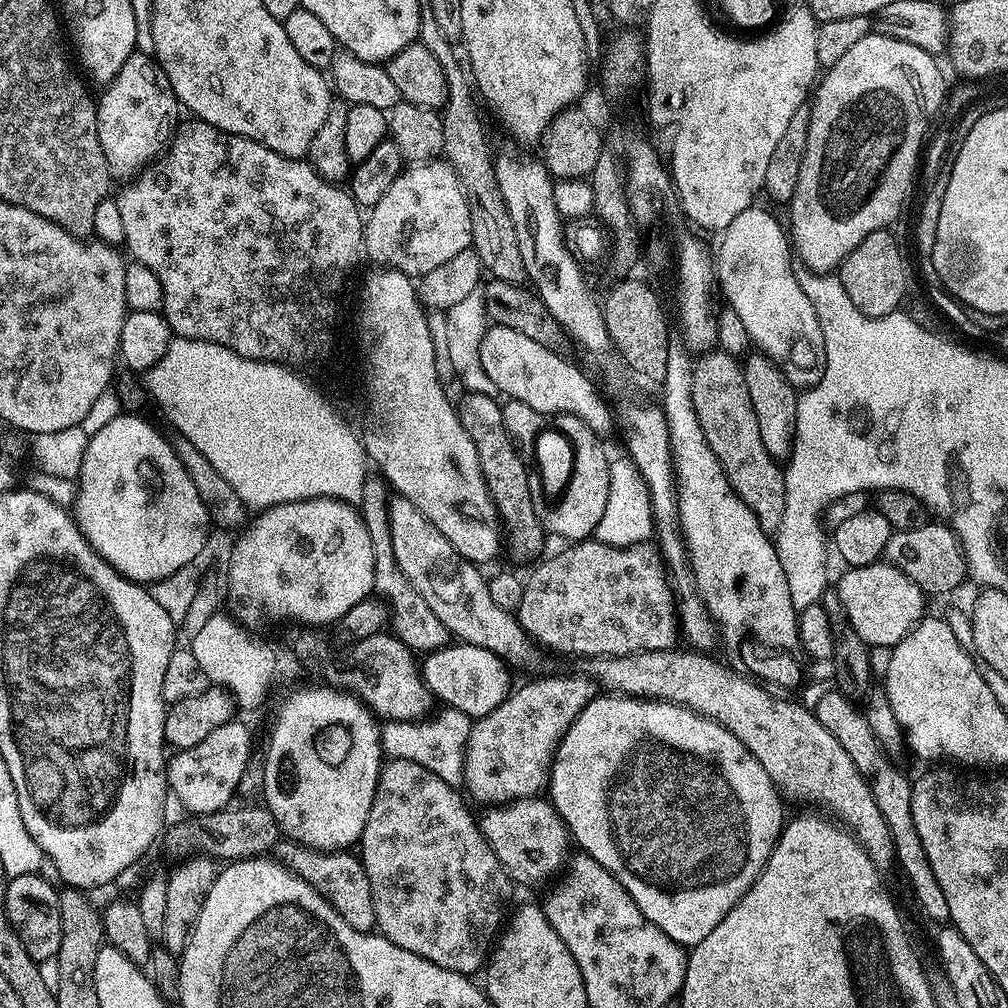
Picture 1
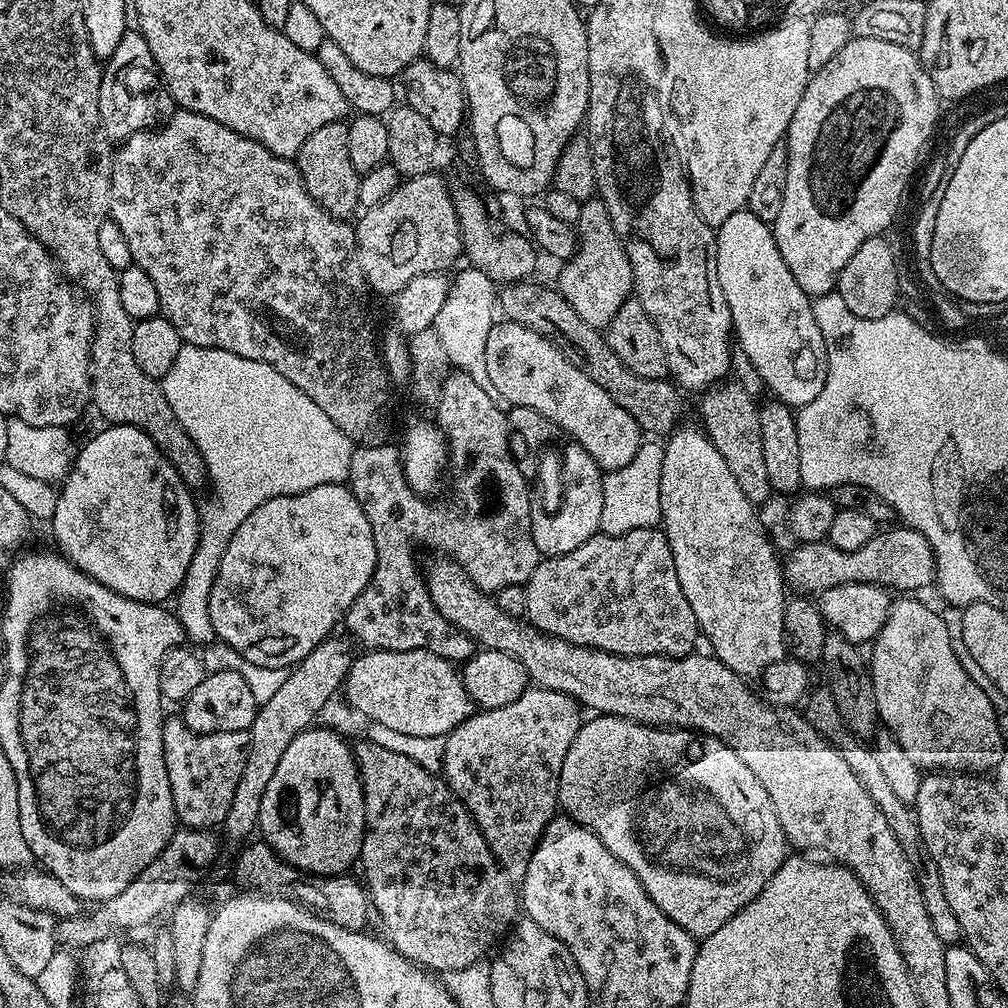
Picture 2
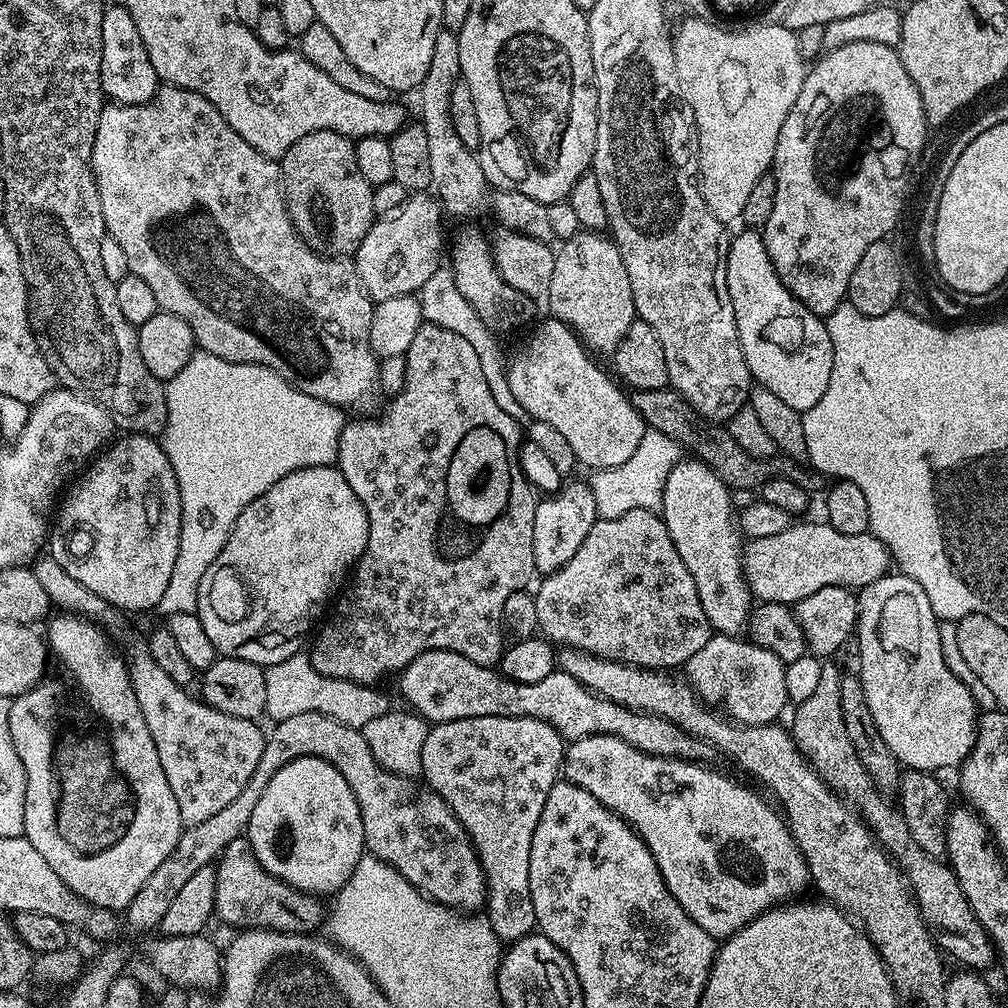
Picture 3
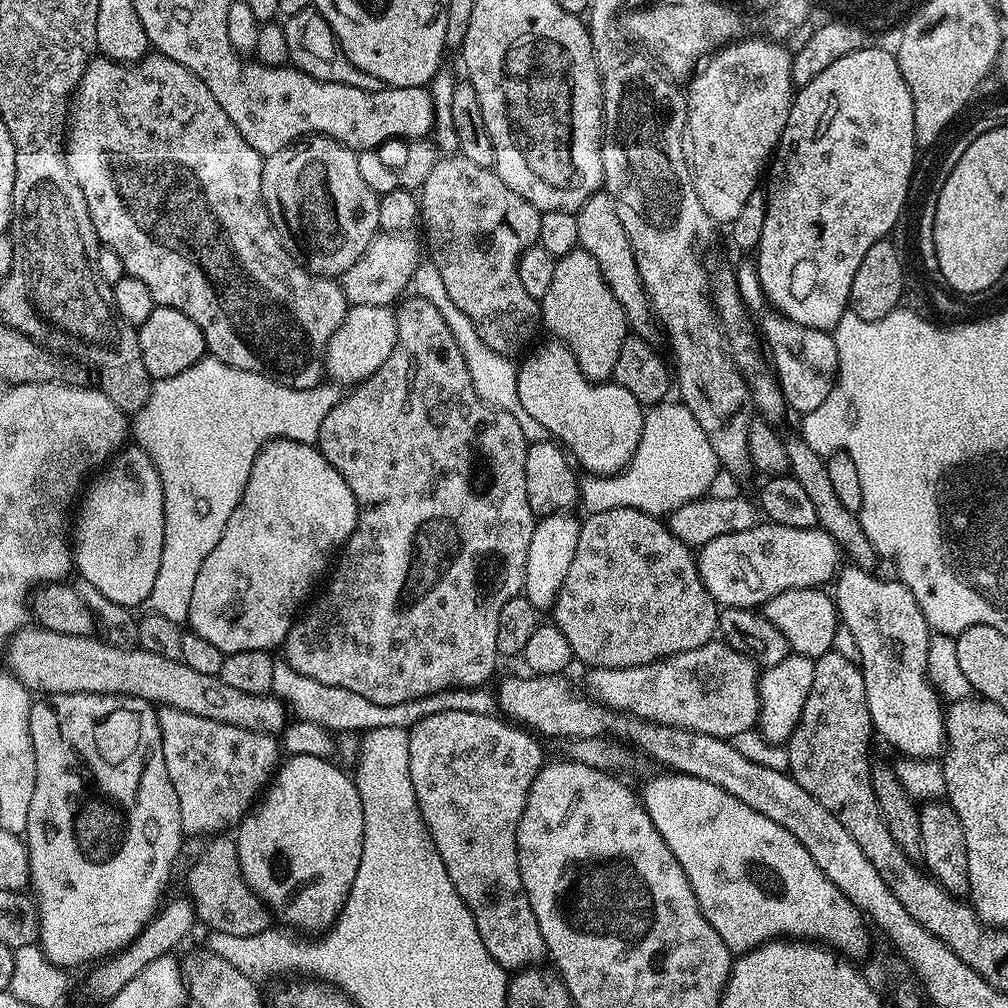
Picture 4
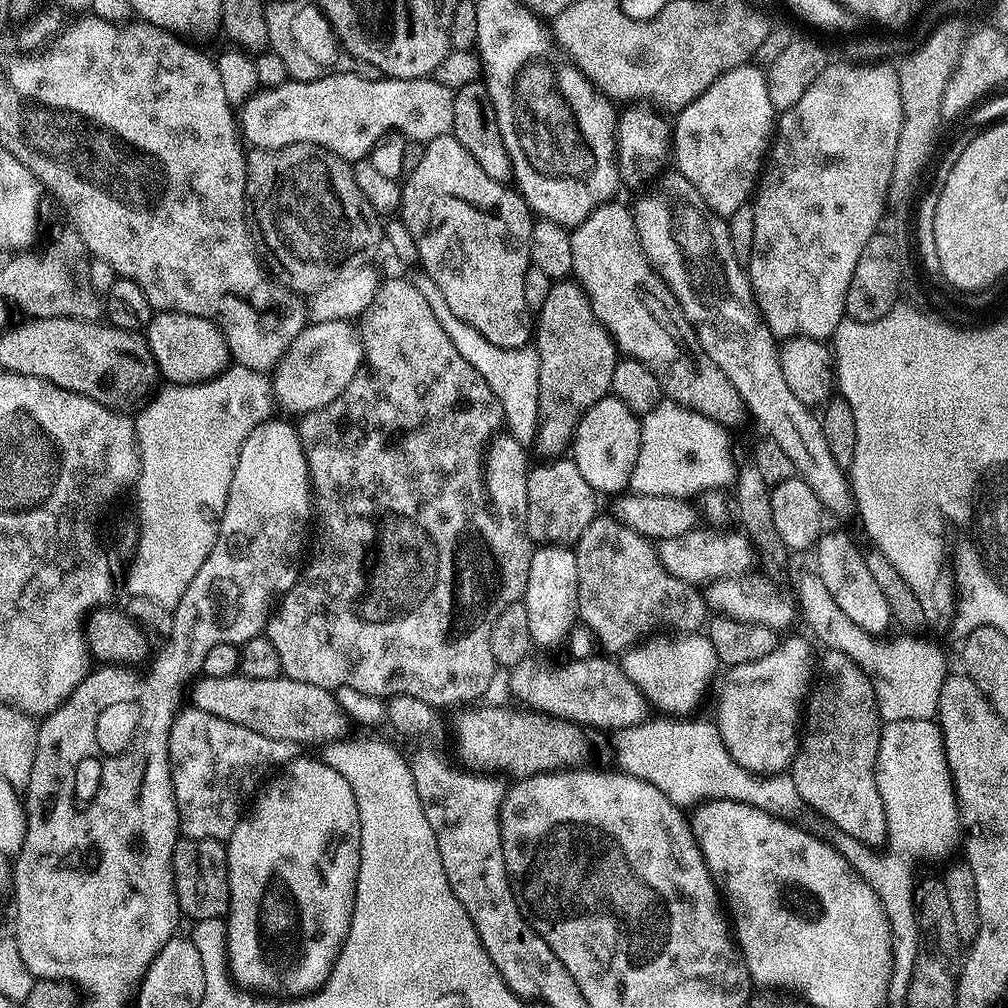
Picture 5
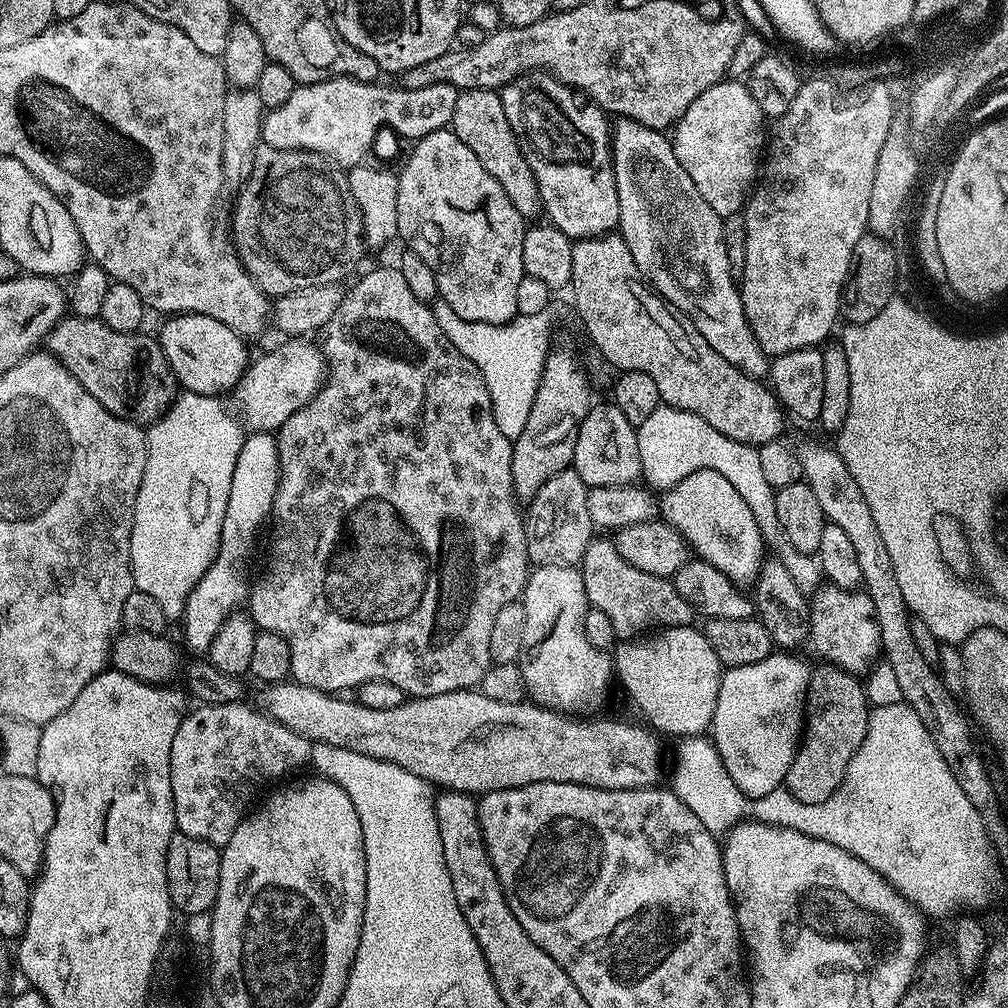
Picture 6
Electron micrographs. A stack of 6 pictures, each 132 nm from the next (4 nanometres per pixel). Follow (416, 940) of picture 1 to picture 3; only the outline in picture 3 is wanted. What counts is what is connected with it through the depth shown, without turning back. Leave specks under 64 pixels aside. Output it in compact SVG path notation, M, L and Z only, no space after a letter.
M317 712L293 714L285 720L275 721L271 727L272 732L270 728L264 742L262 758L258 758L258 766L254 770L254 774L250 774L250 782L246 782L246 786L238 793L238 798L234 798L234 802L230 802L230 806L222 806L222 810L189 823L189 828L187 825L181 831L174 850L170 850L170 854L164 859L162 866L158 866L154 870L154 874L150 874L150 878L146 878L146 882L142 882L138 894L134 894L134 898L122 912L123 919L124 916L128 919L130 927L137 928L140 932L146 931L147 928L157 929L162 920L162 914L166 914L167 907L178 894L178 890L182 890L182 885L197 870L202 870L202 866L212 864L234 838L245 835L250 822L250 814L254 814L254 805L258 802L258 798L262 798L262 790L270 782L270 778L274 778L274 774L278 770L282 770L282 766L286 766L286 762L297 760L303 756L317 756L330 762L340 771L342 778L346 778L350 790L354 790L354 798L358 802L358 810L362 814L364 842L371 855L394 866L394 870L398 870L398 874L402 874L402 878L409 880L418 891L423 892L430 900L437 900L438 903L446 904L457 910L480 910L485 907L488 891L478 854L474 850L466 830L458 822L458 818L450 810L448 803L438 793L432 791L427 784L419 779L384 769L375 760L361 729L346 726L326 714L318 714Z

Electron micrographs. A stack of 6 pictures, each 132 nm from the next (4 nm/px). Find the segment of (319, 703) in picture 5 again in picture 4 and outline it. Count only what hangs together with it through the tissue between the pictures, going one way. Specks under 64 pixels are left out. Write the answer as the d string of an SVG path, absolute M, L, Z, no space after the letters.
M25 626L6 642L8 648L7 671L15 676L16 681L32 694L110 694L111 696L137 696L147 700L153 706L186 710L186 714L198 714L198 718L210 718L214 722L226 722L255 732L269 734L283 733L290 716L281 700L269 694L242 694L234 686L226 686L219 676L202 674L200 669L191 668L183 659L171 660L160 654L150 654L139 646L117 646L103 638L58 634L39 626Z

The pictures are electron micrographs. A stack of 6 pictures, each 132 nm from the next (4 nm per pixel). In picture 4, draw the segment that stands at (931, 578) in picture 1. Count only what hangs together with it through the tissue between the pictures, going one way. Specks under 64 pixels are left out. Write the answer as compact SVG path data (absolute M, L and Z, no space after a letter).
M759 522L752 529L724 534L699 549L696 568L706 590L724 608L759 609L774 594L827 585L842 567L842 549L824 529Z

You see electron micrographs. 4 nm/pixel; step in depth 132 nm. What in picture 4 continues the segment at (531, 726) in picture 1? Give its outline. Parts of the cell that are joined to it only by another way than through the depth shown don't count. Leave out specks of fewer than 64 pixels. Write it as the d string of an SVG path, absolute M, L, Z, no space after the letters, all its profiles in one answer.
M450 710L435 712L413 724L408 732L408 780L414 786L420 819L446 866L446 874L454 890L458 890L466 902L478 926L478 934L482 934L482 942L486 950L490 950L490 958L506 970L523 970L543 965L548 954L542 930L538 930L538 918L534 918L534 910L522 886L516 845L518 822L522 818L522 810L526 810L530 786L544 767L546 757L531 731L507 719L498 720L495 716Z

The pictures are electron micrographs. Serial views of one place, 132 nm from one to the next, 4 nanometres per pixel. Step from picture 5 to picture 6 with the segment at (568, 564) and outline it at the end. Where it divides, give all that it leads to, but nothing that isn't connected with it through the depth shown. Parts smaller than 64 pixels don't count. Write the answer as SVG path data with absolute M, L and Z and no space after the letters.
M533 567L524 584L522 603L526 610L526 638L522 638L524 650L519 665L531 699L545 708L554 708L557 712L583 713L580 711L596 703L607 690L608 683L613 683L614 680L613 657L608 652L599 652L590 646L590 642L586 642L584 619L590 605L584 575L580 573L579 567Z

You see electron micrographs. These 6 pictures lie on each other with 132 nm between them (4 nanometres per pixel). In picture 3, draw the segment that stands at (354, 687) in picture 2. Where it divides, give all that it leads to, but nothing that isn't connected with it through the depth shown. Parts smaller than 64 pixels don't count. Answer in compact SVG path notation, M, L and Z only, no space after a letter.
M430 650L399 673L400 692L417 716L429 725L454 722L458 718L538 718L563 736L565 741L581 740L587 736L613 736L630 742L648 756L661 756L693 762L711 761L713 745L682 730L673 720L652 712L630 710L618 702L610 702L591 692L570 674L553 670L542 682L514 682L500 675L495 667L470 662L462 654L446 650Z

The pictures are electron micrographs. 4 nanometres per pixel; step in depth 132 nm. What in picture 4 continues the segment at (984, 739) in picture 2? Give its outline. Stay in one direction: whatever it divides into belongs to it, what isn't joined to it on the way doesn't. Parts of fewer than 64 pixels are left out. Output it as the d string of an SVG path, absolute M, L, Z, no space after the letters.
M855 566L841 567L835 577L836 611L843 627L856 634L862 671L866 682L866 700L877 737L893 744L905 757L930 760L939 757L946 747L944 735L945 705L928 678L928 642L930 629L914 594L899 579L879 580L871 571Z

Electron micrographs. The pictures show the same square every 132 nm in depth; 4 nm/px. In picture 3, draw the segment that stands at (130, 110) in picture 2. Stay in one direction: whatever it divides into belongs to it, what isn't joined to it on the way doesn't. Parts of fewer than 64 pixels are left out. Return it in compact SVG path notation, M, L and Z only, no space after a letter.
M123 3L105 7L102 18L102 54L100 55L100 87L103 95L108 96L120 106L147 104L158 91L158 77L148 57L142 34L130 18L130 10Z

